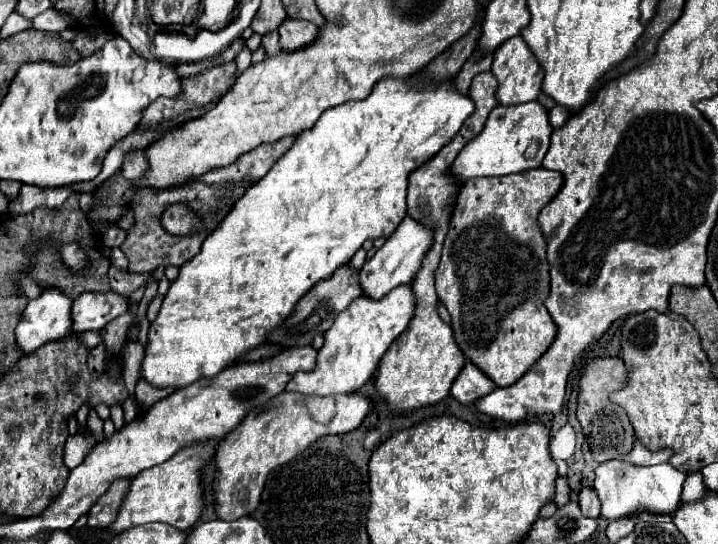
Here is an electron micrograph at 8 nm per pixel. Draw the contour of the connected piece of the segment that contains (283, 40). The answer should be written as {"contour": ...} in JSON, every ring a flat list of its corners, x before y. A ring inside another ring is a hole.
{"contour":[[288,18,284,22,284,26,280,26,280,30,278,30,280,48,286,50,286,52,294,52,294,50,306,48,318,38,318,32,320,32,320,28,316,28,312,22]]}

